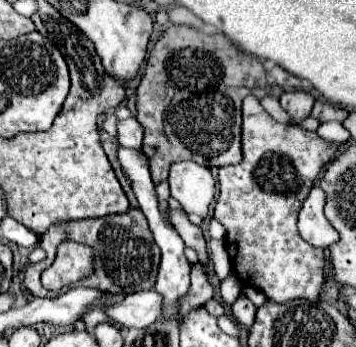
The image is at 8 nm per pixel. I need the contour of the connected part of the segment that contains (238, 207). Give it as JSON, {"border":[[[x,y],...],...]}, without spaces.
{"border":[[[247,96],[243,100],[243,130],[241,130],[241,148],[243,148],[243,158],[239,162],[239,166],[223,166],[219,168],[219,184],[221,184],[221,194],[217,198],[217,204],[215,204],[215,210],[213,210],[213,218],[219,220],[227,234],[225,234],[225,248],[227,248],[227,254],[231,258],[231,266],[237,274],[237,278],[245,284],[245,286],[251,286],[251,288],[257,288],[261,290],[269,300],[275,300],[275,302],[289,302],[289,300],[295,300],[295,298],[307,298],[307,300],[317,300],[319,296],[319,290],[321,290],[321,284],[323,284],[323,266],[325,266],[325,256],[323,256],[323,250],[321,248],[315,248],[311,244],[307,244],[301,236],[299,236],[299,230],[297,230],[297,214],[311,190],[311,186],[315,184],[321,168],[335,158],[337,154],[337,148],[331,146],[329,142],[325,144],[317,132],[307,132],[303,130],[301,126],[291,126],[291,124],[281,124],[281,122],[275,122],[261,106],[261,102],[255,98],[255,96]]]}

